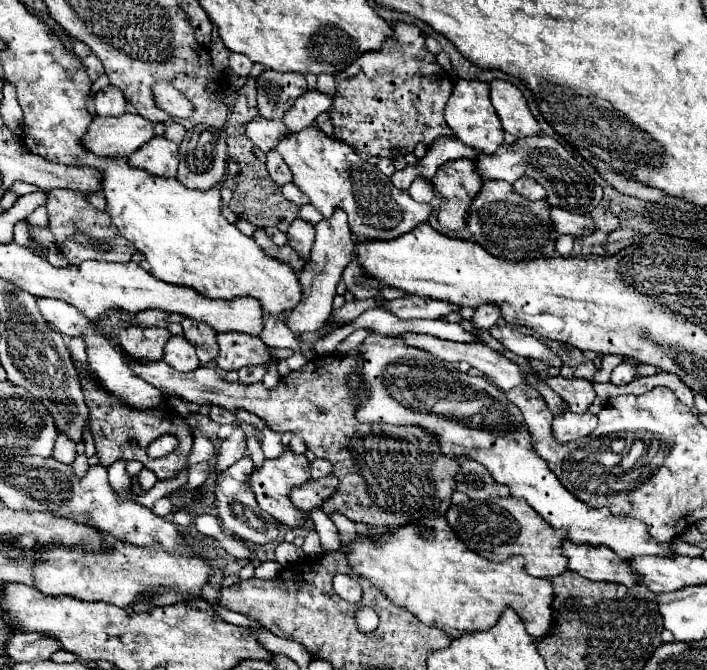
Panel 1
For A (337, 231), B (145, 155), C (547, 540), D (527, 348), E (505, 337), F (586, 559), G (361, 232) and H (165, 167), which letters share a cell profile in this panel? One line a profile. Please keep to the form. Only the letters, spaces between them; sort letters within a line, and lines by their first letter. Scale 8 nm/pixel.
A
B H
C
D E
F
G

